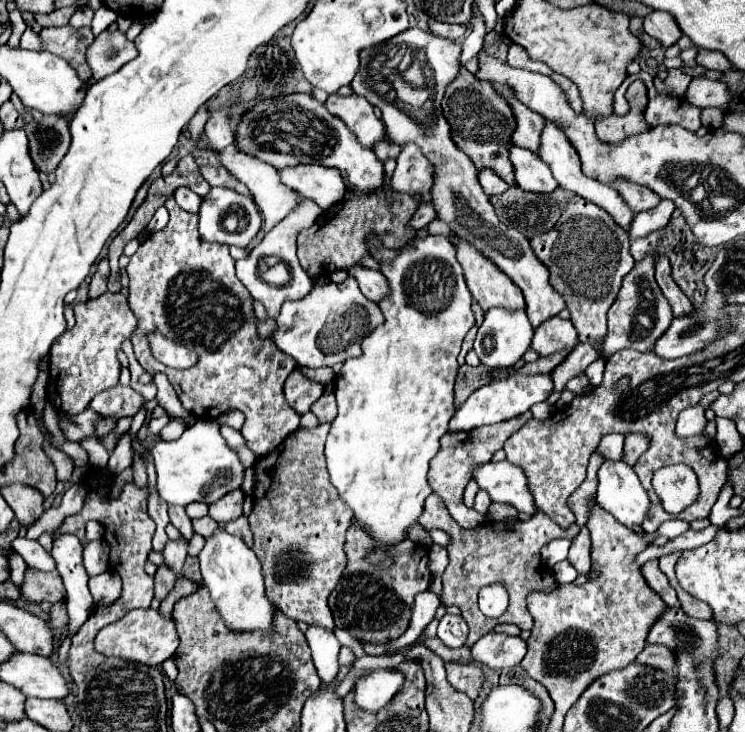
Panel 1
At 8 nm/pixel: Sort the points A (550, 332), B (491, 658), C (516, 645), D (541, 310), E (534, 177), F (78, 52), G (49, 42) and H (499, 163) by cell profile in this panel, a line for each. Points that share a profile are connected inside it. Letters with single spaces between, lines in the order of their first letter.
A
B C
D
E
F G
H

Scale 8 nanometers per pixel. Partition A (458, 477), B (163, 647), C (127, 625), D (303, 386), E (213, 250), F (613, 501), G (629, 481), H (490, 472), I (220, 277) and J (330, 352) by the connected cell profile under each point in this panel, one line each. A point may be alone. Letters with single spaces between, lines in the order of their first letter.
A
B C
D
E I
F G
H
J

